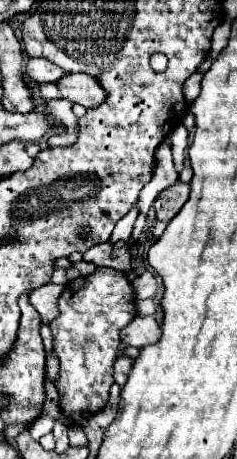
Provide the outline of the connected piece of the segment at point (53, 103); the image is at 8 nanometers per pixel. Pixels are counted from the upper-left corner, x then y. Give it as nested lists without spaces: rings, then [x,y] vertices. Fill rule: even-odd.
[[[49,99],[49,101],[45,101],[45,109],[47,109],[47,115],[51,115],[51,117],[55,117],[57,121],[61,121],[65,127],[67,127],[67,137],[51,137],[47,143],[51,145],[51,147],[55,147],[55,145],[69,145],[73,139],[75,139],[75,131],[77,131],[77,127],[75,127],[75,123],[77,123],[77,117],[73,115],[73,111],[71,111],[71,101],[67,101],[67,99]]]

